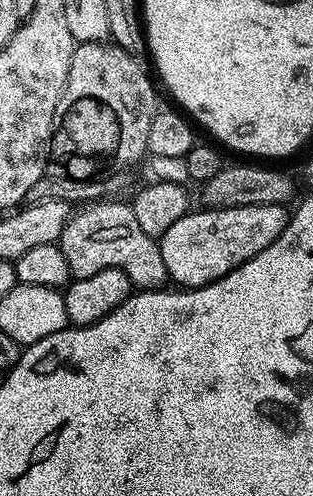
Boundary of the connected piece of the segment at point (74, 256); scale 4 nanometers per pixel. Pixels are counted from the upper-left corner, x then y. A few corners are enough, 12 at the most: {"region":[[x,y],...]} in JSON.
{"region":[[128,202],[70,214],[59,240],[70,276],[118,267],[164,288],[160,242]]}

